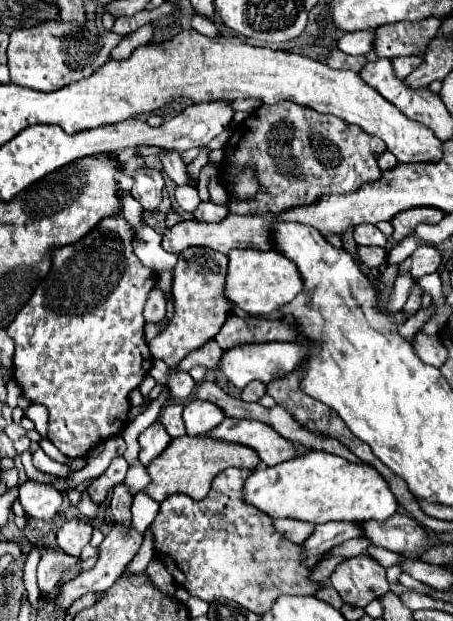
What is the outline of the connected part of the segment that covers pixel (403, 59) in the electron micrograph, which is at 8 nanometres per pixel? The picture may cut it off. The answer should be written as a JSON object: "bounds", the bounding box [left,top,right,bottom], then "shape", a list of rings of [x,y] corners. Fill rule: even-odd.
{"bounds":[393,56,421,78],"shape":[[[399,56],[399,58],[393,58],[393,68],[397,72],[397,78],[407,78],[419,64],[421,64],[421,56]]]}

